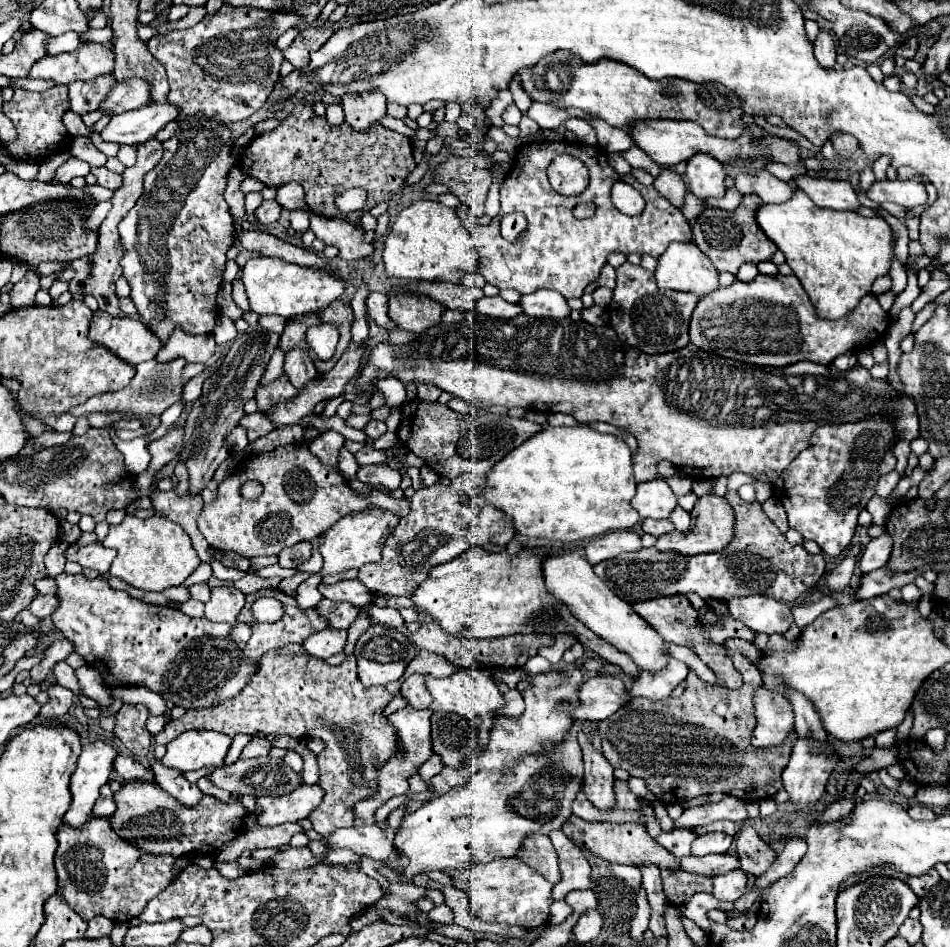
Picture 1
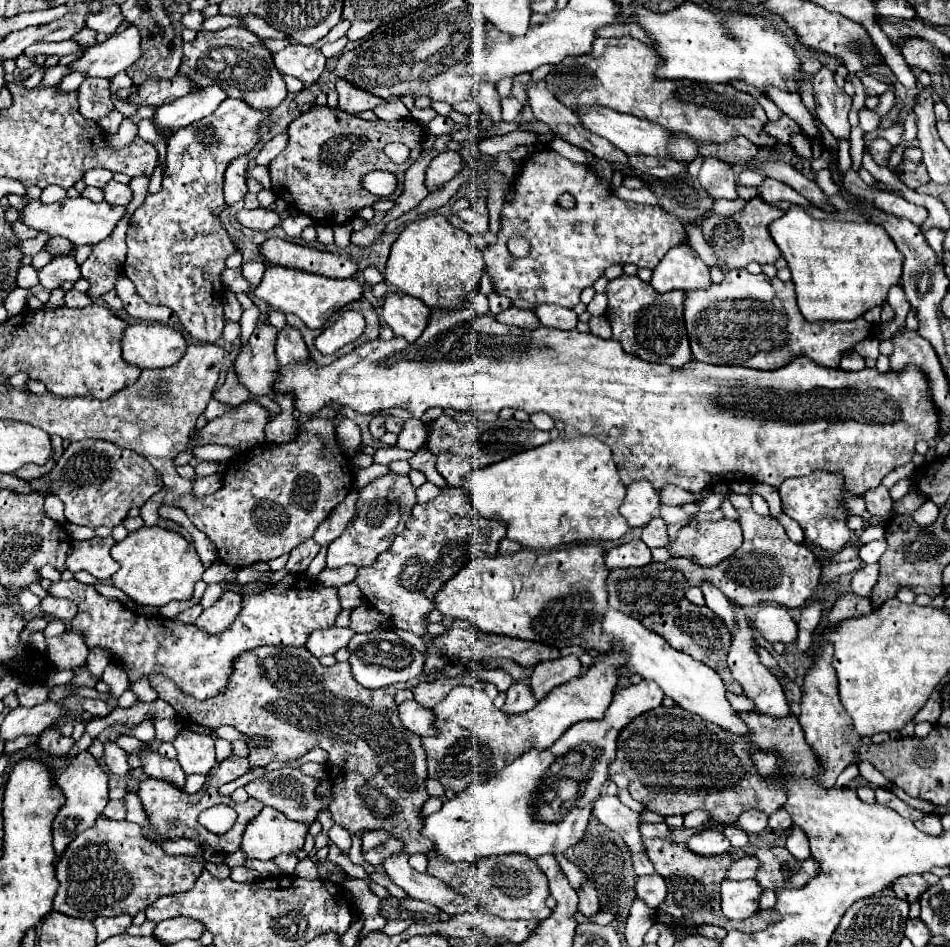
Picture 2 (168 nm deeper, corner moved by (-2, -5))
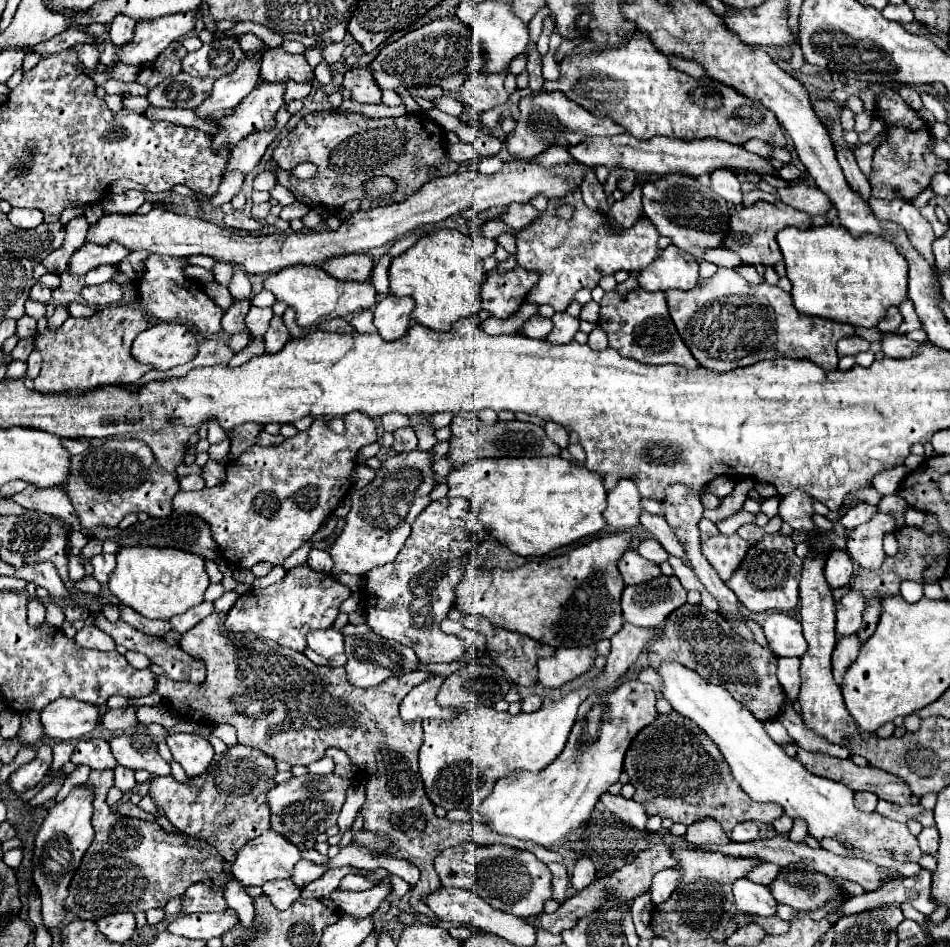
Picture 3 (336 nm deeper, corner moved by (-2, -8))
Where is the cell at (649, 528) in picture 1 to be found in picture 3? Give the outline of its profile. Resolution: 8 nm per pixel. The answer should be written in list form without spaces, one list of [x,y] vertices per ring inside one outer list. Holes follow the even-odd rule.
[[[650,538],[650,540],[642,540],[640,546],[638,546],[638,554],[644,556],[646,560],[654,562],[654,564],[662,564],[668,560],[668,552],[660,546],[658,540]]]

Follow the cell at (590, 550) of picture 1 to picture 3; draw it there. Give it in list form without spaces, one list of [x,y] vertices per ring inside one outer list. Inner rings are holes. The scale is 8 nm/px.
[[[626,552],[624,558],[620,560],[618,568],[628,586],[634,586],[640,582],[650,582],[660,576],[660,566],[656,566],[654,562],[648,562],[638,552]]]

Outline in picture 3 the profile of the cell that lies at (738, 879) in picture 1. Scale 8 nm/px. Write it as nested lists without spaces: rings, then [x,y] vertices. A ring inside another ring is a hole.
[[[748,878],[734,882],[734,898],[736,906],[742,912],[758,914],[758,916],[774,916],[778,902],[770,894],[768,886],[750,882]]]

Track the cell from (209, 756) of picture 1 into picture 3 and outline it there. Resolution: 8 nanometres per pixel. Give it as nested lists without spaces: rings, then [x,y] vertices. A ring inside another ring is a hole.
[[[172,734],[166,738],[166,744],[170,746],[174,760],[182,764],[190,778],[202,774],[214,756],[210,742],[198,734]]]

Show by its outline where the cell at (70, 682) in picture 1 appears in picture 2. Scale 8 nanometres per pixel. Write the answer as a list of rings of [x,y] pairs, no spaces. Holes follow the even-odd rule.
[[[84,699],[82,707],[84,707],[84,711],[88,711],[90,715],[100,715],[100,717],[104,717],[104,715],[110,711],[108,705],[106,705],[104,701],[100,701],[100,699]]]

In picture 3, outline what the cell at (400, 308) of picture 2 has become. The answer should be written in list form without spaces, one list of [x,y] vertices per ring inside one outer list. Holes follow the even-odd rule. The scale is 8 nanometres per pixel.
[[[384,296],[374,308],[374,326],[384,340],[396,340],[410,326],[412,298],[392,298]]]

